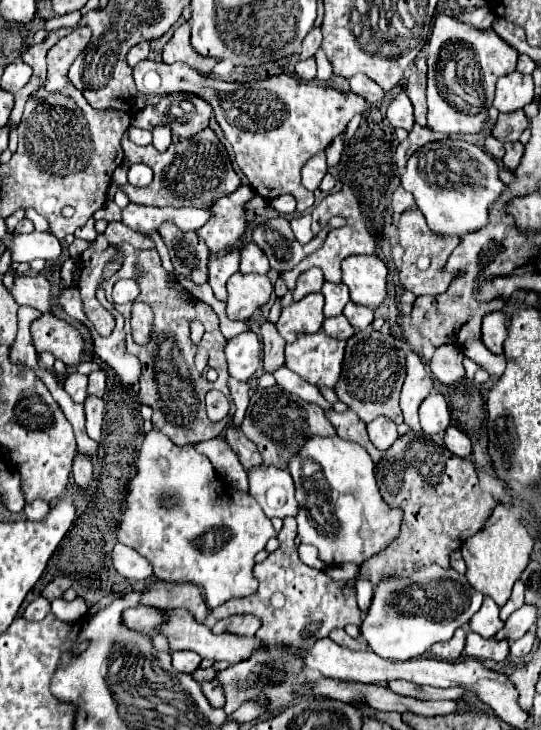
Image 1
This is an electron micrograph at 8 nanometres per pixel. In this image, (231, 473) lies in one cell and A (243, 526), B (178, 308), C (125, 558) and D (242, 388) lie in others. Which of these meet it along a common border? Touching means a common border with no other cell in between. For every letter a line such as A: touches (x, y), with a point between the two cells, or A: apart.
A: touches (217, 472)
B: touches (208, 439)
C: apart
D: apart

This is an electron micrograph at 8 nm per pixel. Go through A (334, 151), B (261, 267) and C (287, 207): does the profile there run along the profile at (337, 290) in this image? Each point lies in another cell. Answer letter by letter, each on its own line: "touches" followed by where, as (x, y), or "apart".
A: apart
B: apart
C: apart

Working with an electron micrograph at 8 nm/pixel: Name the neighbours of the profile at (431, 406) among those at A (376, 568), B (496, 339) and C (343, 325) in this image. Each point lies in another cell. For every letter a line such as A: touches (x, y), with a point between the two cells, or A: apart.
A: touches (432, 434)
B: apart
C: apart

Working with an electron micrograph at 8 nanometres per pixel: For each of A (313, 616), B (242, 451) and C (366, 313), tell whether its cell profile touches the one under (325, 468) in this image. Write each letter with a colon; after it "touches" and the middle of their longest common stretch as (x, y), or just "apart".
A: touches (296, 525)
B: apart
C: apart

